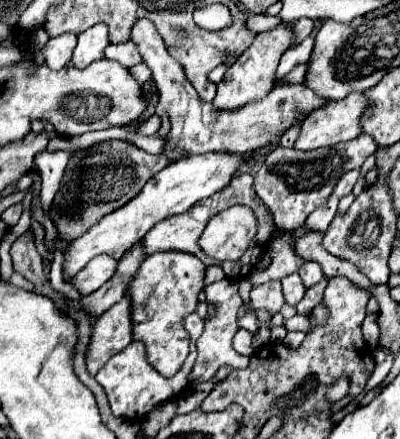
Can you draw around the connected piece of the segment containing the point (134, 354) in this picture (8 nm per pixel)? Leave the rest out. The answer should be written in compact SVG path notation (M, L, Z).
M191 313L185 317L183 321L187 333L189 333L189 339L191 339L191 347L189 347L189 355L181 367L181 371L177 371L173 377L161 377L147 361L145 361L145 349L139 341L133 341L129 343L121 353L113 355L113 359L109 363L105 363L95 379L97 383L105 389L107 393L107 399L109 399L109 405L111 405L111 411L115 417L121 417L125 421L137 421L141 417L145 417L155 405L159 403L165 403L167 399L179 395L185 391L185 387L189 385L187 377L189 377L189 369L193 367L193 361L197 357L197 349L195 349L195 341L199 339L199 335L203 333L203 319L197 315L197 313Z

